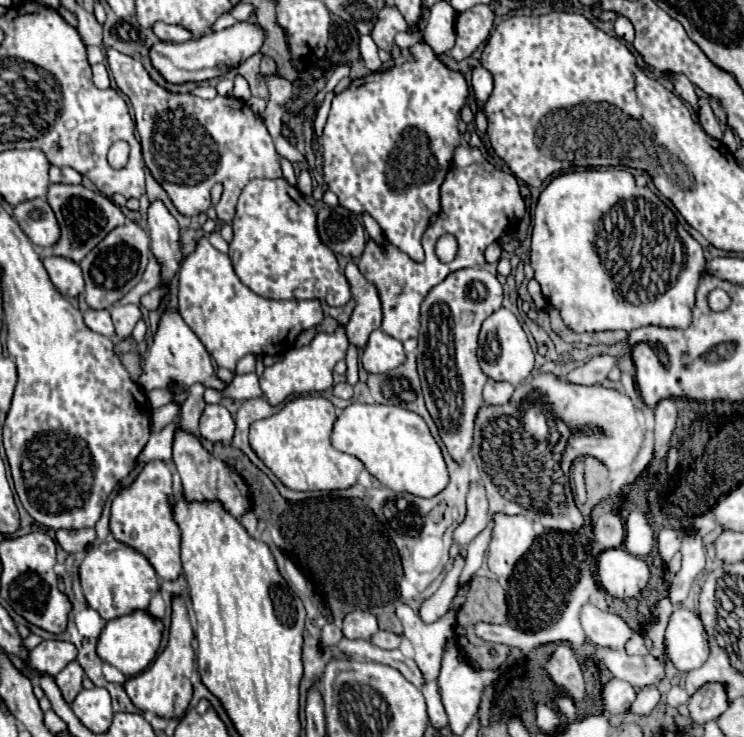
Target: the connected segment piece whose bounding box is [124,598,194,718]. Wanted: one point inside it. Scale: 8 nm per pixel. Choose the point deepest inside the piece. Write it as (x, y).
(164, 688)

